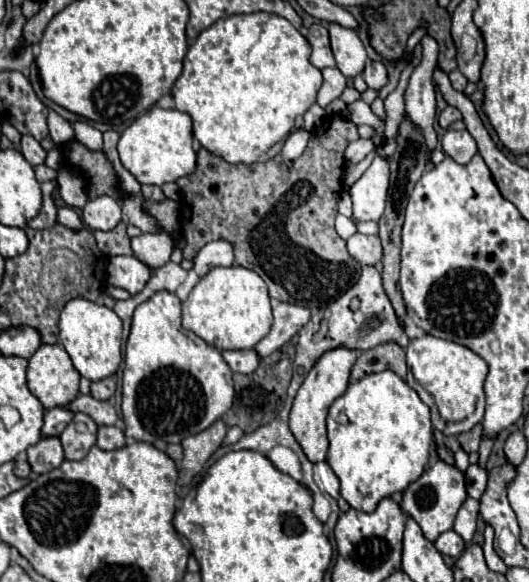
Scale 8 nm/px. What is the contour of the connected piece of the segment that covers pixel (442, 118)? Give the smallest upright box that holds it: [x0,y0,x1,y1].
[439,107,461,127]

